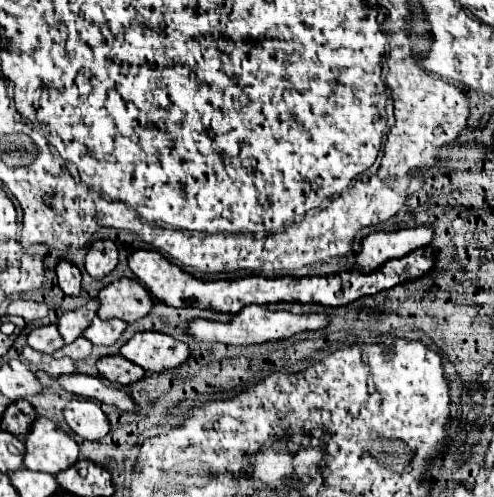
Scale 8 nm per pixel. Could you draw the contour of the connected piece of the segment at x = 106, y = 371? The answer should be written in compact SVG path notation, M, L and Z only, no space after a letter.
M119 354L99 358L97 360L97 370L105 380L121 384L121 386L129 386L129 384L135 384L135 382L145 378L143 368L135 366L133 362L127 362L127 358L121 358Z

